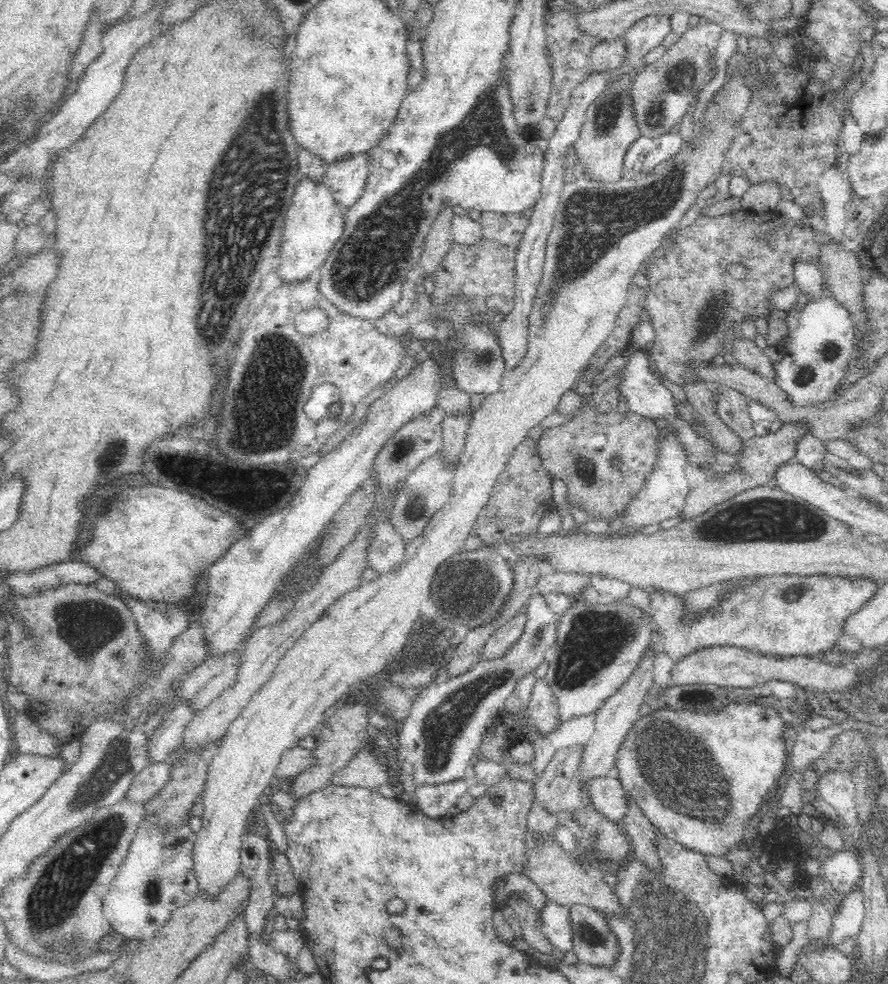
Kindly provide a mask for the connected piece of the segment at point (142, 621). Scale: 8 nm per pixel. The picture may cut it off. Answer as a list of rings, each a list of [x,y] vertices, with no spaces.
[[[129,596],[124,599],[131,608],[136,619],[136,625],[140,629],[140,637],[146,643],[148,655],[152,663],[161,663],[167,650],[172,646],[173,638],[182,634],[191,624],[192,618],[188,618],[188,611],[176,607],[174,604],[167,606],[167,611],[156,611],[154,607],[142,603],[139,599]]]

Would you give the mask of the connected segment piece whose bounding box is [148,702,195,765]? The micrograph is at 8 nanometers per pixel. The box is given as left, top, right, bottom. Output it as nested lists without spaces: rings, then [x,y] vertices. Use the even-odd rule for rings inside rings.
[[[189,702],[176,703],[176,708],[149,736],[148,757],[152,765],[165,764],[170,754],[182,749],[182,734],[194,716]]]

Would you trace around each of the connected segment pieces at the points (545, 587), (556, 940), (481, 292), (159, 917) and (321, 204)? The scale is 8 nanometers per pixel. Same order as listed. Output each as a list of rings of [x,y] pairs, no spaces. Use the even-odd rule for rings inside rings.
[[[545,571],[536,582],[537,592],[546,595],[549,592],[561,592],[574,599],[591,584],[591,575],[564,571]]]
[[[546,898],[545,906],[540,909],[540,927],[554,947],[562,952],[573,950],[573,934],[571,933],[570,911],[566,906],[554,904]]]
[[[488,212],[482,213],[480,224],[483,229],[483,238],[480,243],[471,246],[455,244],[438,266],[433,277],[435,288],[431,295],[431,304],[435,308],[449,304],[452,296],[465,296],[467,304],[471,304],[476,313],[486,313],[494,308],[505,315],[512,312],[516,286],[516,254],[522,237],[524,237],[524,230],[529,228],[529,219],[520,213],[499,214]]]
[[[145,816],[139,825],[129,848],[128,856],[120,867],[120,874],[112,882],[108,896],[104,896],[103,904],[104,914],[108,918],[108,922],[112,924],[114,932],[118,932],[127,940],[134,940],[136,943],[150,940],[168,922],[176,908],[188,904],[199,894],[200,887],[197,883],[196,873],[193,871],[193,848],[197,834],[191,830],[188,820],[175,832],[168,834],[158,829],[154,817]]]
[[[304,178],[294,192],[294,200],[288,208],[284,222],[282,246],[280,246],[280,268],[278,277],[284,283],[307,280],[326,262],[329,252],[344,234],[345,213],[340,210],[338,201],[333,198],[327,184],[321,180]]]

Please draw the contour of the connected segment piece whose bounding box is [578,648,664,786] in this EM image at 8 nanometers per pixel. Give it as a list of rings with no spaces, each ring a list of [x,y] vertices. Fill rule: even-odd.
[[[646,650],[644,658],[640,660],[638,668],[632,672],[632,676],[624,682],[624,685],[610,696],[600,709],[597,710],[594,734],[585,744],[582,754],[582,764],[578,772],[578,783],[584,786],[586,780],[590,778],[600,778],[600,776],[609,776],[615,772],[615,764],[620,751],[620,746],[624,742],[625,736],[632,730],[636,720],[640,720],[640,709],[646,704],[646,696],[652,690],[655,680],[652,677],[654,660],[664,653],[662,650]]]

